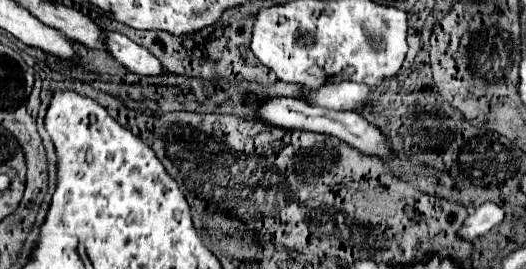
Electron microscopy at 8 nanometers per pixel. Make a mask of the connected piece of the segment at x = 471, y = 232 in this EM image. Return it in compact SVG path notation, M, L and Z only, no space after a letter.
M483 203L469 213L469 217L463 223L463 229L459 229L459 239L473 241L473 239L489 233L495 225L499 225L503 221L503 217L505 217L505 213L499 205Z

